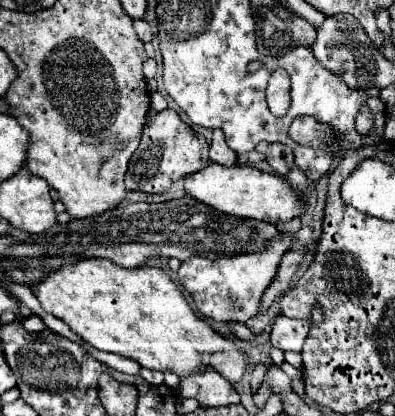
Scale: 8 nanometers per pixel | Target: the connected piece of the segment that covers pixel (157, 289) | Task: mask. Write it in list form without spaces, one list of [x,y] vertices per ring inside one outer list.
[[[90,257],[46,273],[46,281],[30,285],[30,289],[46,313],[62,319],[76,335],[100,351],[128,357],[146,369],[172,369],[180,377],[210,365],[230,383],[238,385],[242,381],[248,357],[238,353],[236,345],[212,331],[192,311],[164,269],[122,269],[112,261]]]

